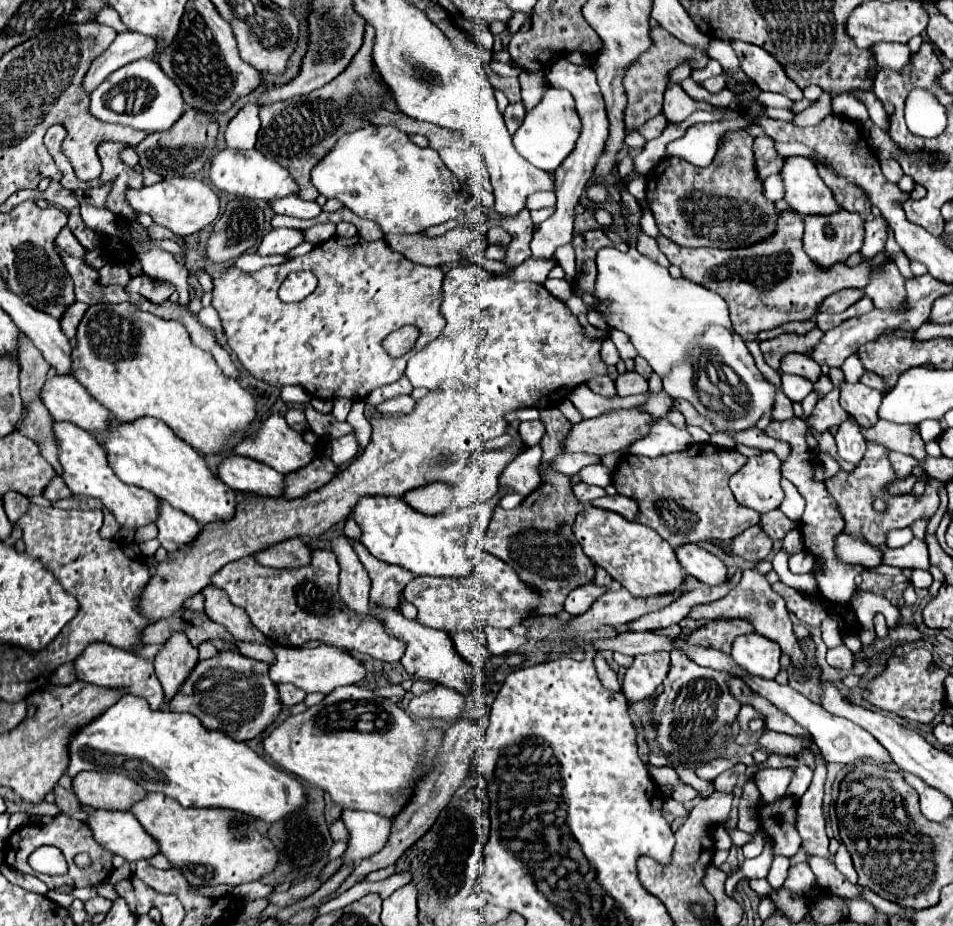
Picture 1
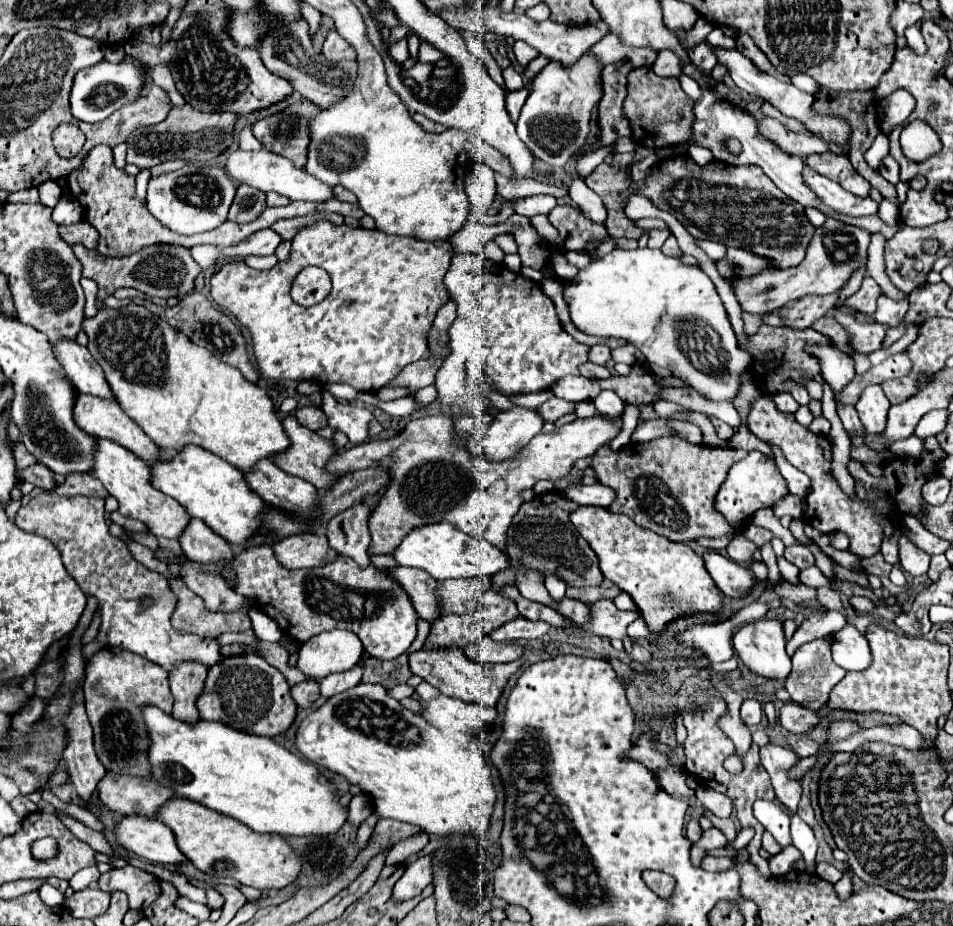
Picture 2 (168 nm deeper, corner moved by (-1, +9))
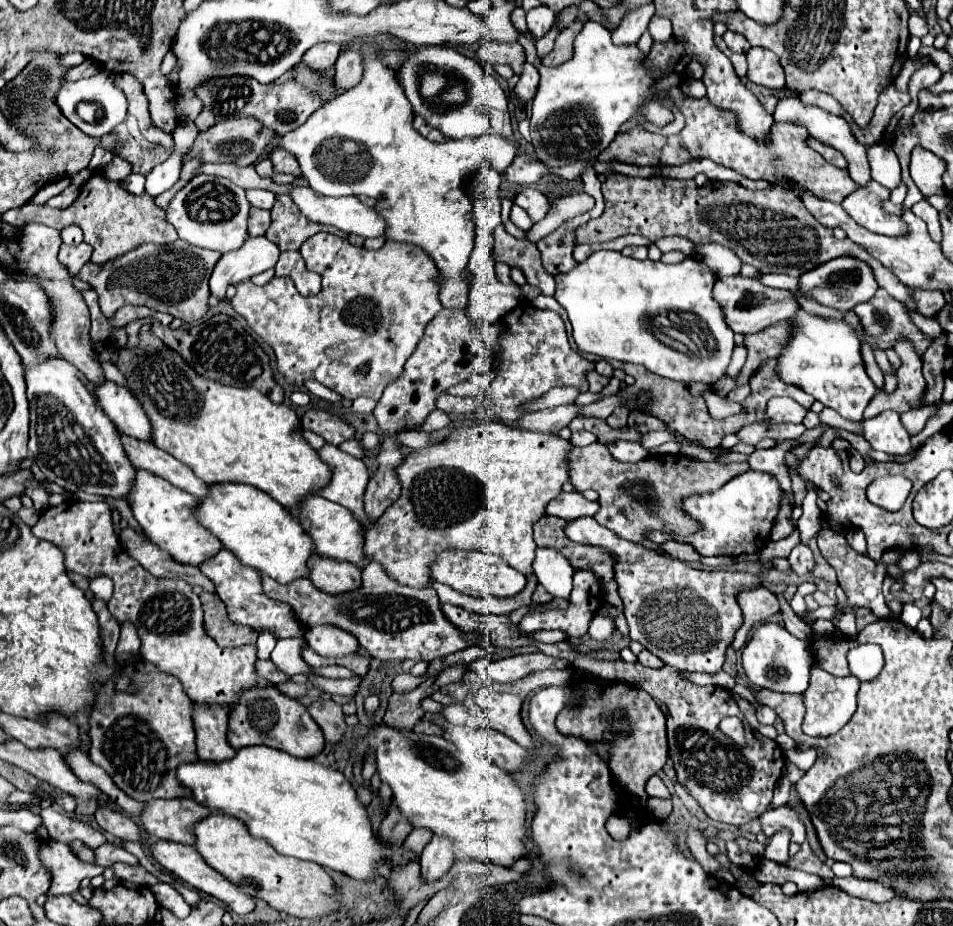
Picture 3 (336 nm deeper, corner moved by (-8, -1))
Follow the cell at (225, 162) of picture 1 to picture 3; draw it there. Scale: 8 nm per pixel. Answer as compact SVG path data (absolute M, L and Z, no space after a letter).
M292 186L292 190L288 192L290 198L294 200L294 204L300 208L300 212L312 220L312 222L320 222L320 224L330 224L336 226L348 234L358 234L362 238L372 238L372 236L382 236L384 234L384 220L378 216L378 212L366 204L362 204L356 196L324 196L320 192L314 192L310 186Z

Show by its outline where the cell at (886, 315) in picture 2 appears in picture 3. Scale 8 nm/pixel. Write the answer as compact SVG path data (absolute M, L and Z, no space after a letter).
M900 336L894 344L896 354L900 354L900 368L898 368L898 386L894 392L886 392L878 388L876 396L870 400L868 408L864 410L864 418L874 418L882 410L896 410L898 414L922 406L920 396L924 394L926 382L922 376L922 362L916 354L914 342L906 336Z

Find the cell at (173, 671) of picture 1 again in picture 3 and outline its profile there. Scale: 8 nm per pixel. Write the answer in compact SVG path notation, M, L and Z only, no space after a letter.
M194 704L192 710L198 756L202 760L228 760L234 748L226 740L228 712L220 704Z

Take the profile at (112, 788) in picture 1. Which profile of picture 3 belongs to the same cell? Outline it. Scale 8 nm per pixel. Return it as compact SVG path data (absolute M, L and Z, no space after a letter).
M160 798L144 802L138 818L142 820L144 830L160 840L194 844L192 824L206 818L208 814L210 810L196 804L194 798Z

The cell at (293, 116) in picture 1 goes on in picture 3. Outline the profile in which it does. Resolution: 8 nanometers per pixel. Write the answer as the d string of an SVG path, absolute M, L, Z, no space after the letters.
M274 148L270 154L270 160L274 164L274 172L284 172L284 174L294 174L294 176L302 174L298 160L292 156L292 152L284 152L282 148Z

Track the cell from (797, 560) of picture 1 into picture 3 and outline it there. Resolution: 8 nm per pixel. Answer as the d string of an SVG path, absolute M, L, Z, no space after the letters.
M798 544L792 550L792 554L788 556L788 562L792 566L792 572L798 574L798 576L806 576L806 574L814 572L814 566L816 566L812 550L808 546L804 546L804 544Z

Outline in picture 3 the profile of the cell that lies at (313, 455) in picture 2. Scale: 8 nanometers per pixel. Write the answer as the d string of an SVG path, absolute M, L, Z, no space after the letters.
M324 444L318 450L318 456L326 460L332 476L330 482L318 490L318 494L330 502L336 502L344 508L348 508L356 520L368 524L368 518L364 514L364 490L368 484L368 470L362 460L342 452L334 444Z

